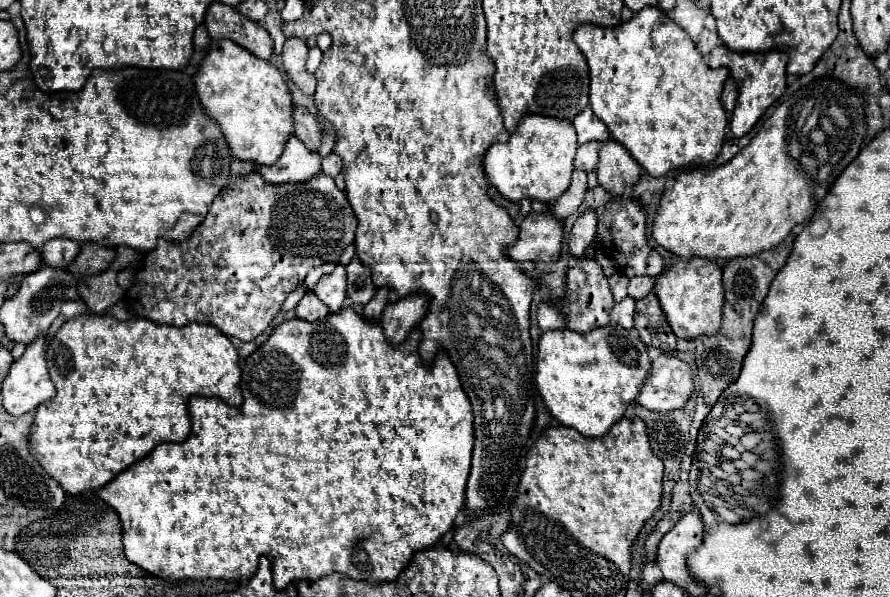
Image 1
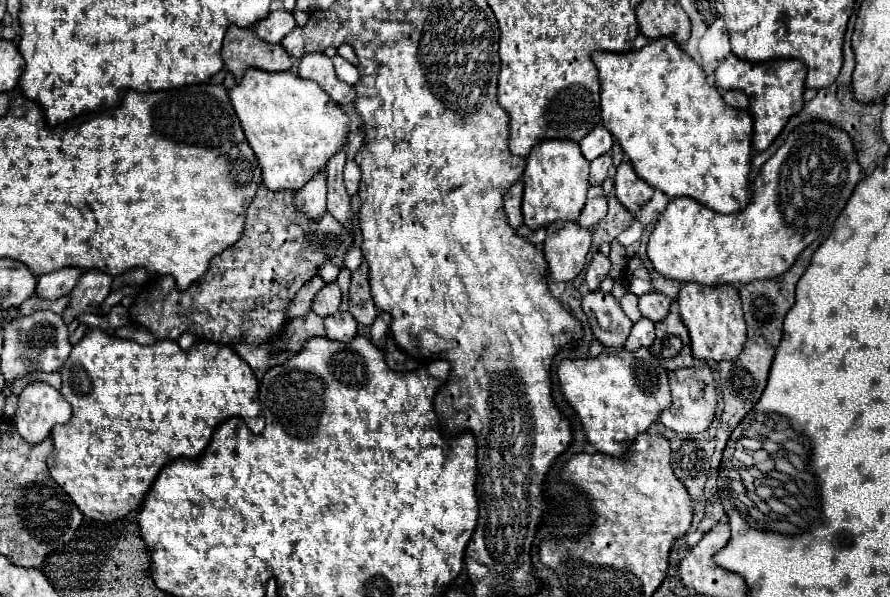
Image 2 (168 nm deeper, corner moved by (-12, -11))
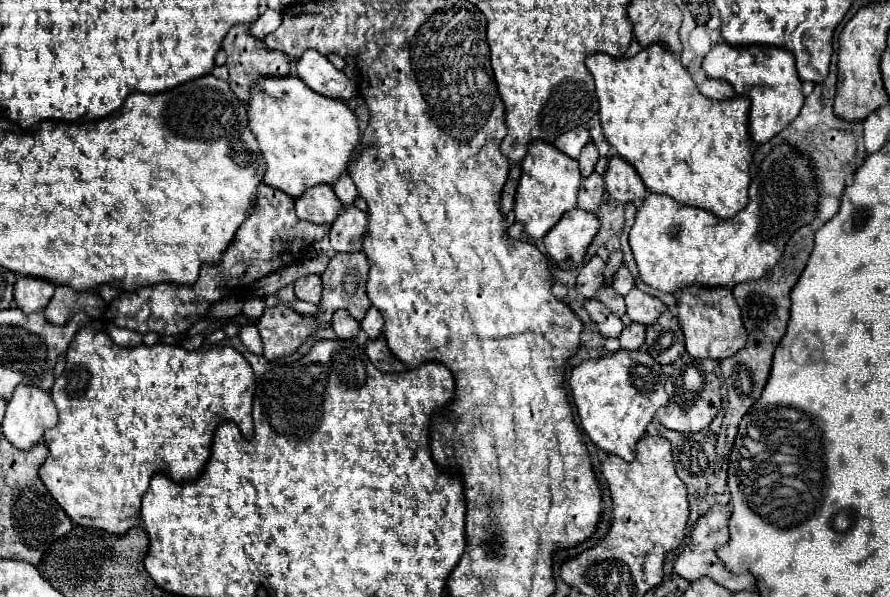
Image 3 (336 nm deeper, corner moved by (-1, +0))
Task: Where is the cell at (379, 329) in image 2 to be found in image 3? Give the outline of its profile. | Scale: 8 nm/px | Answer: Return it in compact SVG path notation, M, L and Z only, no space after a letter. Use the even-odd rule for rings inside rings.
M371 307L367 311L367 315L363 317L363 321L361 321L361 327L369 335L369 339L379 337L381 335L381 329L383 329L383 317L381 317L381 313L375 307Z

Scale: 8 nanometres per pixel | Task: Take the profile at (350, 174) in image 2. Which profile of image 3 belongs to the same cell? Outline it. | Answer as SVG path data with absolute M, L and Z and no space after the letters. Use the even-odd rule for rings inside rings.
M349 173L339 175L339 179L333 183L333 191L339 197L339 201L345 205L353 205L355 197L357 197L357 189L355 189L355 183L351 181Z

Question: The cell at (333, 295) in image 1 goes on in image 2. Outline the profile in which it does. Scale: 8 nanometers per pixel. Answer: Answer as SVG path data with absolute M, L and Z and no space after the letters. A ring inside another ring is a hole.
M336 282L326 284L326 286L316 294L316 298L314 298L314 302L312 302L312 310L314 310L318 316L322 316L322 318L332 316L332 314L338 312L340 300L342 300L342 292L340 292L338 284L336 284Z

